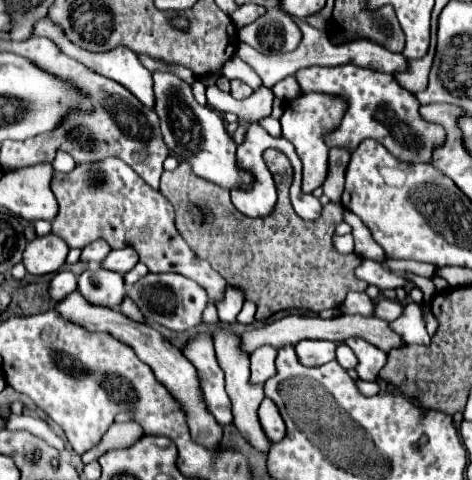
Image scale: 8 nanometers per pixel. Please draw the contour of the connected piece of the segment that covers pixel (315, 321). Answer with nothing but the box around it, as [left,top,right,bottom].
[243,315,403,353]

